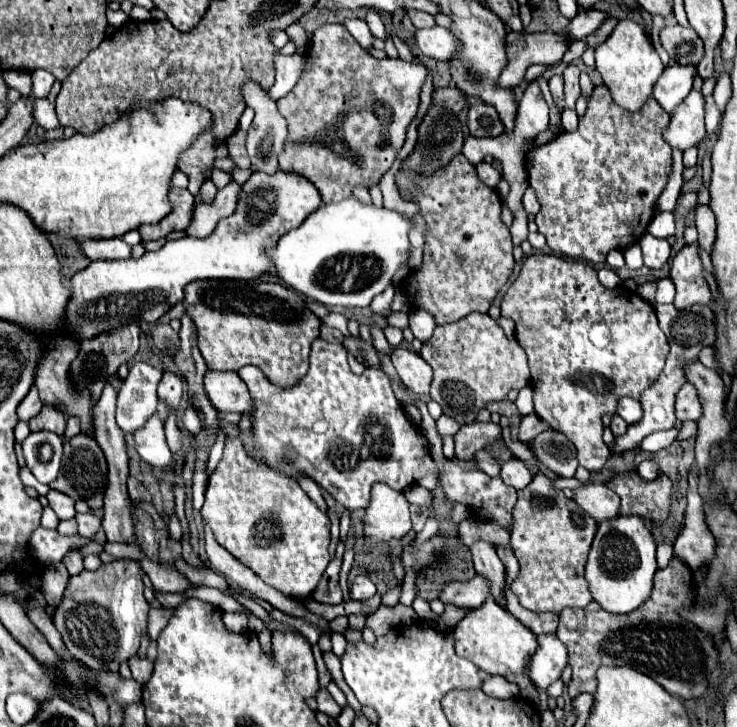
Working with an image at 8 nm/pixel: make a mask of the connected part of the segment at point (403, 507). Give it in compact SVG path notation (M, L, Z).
M385 483L373 485L371 503L365 509L365 535L369 539L367 549L377 541L403 539L411 531L409 503L403 493L389 489Z

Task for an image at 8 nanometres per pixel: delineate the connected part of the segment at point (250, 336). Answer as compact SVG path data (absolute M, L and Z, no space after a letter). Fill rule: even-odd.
M209 279L193 281L185 287L185 313L193 319L197 327L199 351L207 361L209 369L217 371L239 371L245 365L259 367L269 381L285 387L297 383L309 369L311 343L319 337L321 319L307 307L301 295L281 283L263 281L237 281L237 279Z

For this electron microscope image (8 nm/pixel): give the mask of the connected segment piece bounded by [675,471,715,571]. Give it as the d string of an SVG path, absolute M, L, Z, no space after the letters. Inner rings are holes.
M689 471L689 489L687 489L687 508L685 511L685 529L675 541L675 557L685 561L693 571L701 565L707 565L715 557L715 537L705 523L703 499L697 493L695 473Z

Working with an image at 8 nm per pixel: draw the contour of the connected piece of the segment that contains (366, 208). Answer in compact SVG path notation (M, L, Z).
M353 195L341 203L321 205L303 225L285 233L271 259L277 275L295 291L323 303L343 307L369 307L377 293L393 283L395 273L409 261L409 231L415 223L387 207L361 203Z

